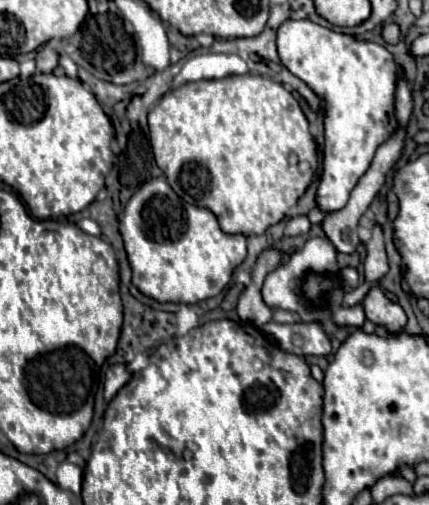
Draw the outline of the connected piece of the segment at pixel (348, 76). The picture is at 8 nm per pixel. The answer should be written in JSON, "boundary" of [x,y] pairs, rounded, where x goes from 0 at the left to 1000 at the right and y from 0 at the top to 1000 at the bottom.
{"boundary":[[[723,38],[667,42],[648,57],[648,109],[662,133],[699,152],[741,192],[755,200],[755,295],[751,295],[751,350],[737,374],[737,402],[751,418],[788,418],[807,406],[816,378],[834,354],[858,335],[872,299],[890,287],[923,255],[928,240],[918,232],[918,180],[923,180],[923,121],[914,105],[862,81],[834,81],[825,69],[783,65],[765,53],[727,46]]]}

